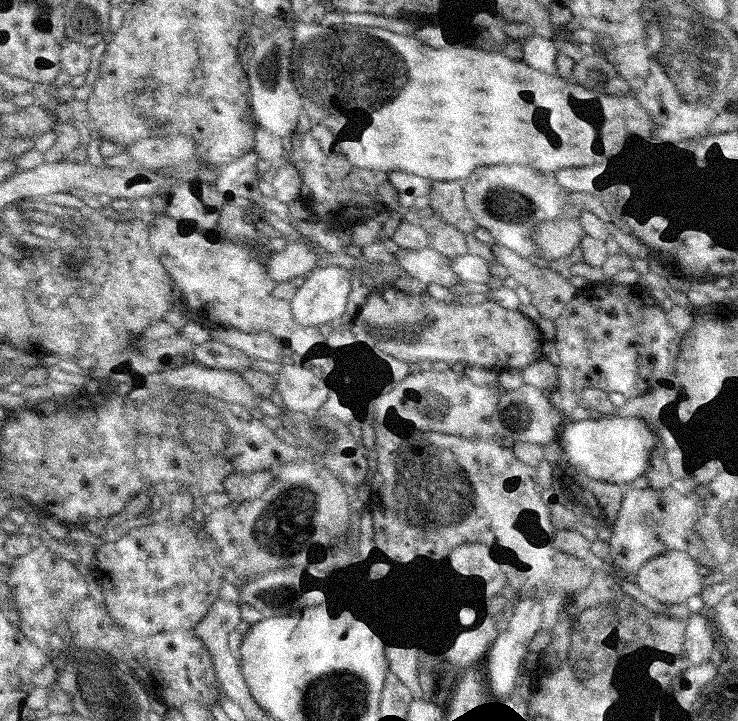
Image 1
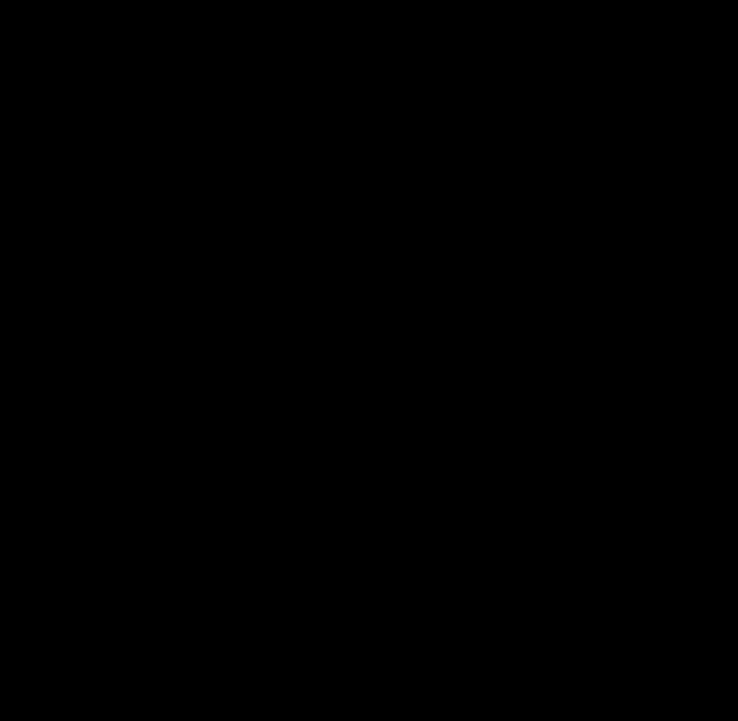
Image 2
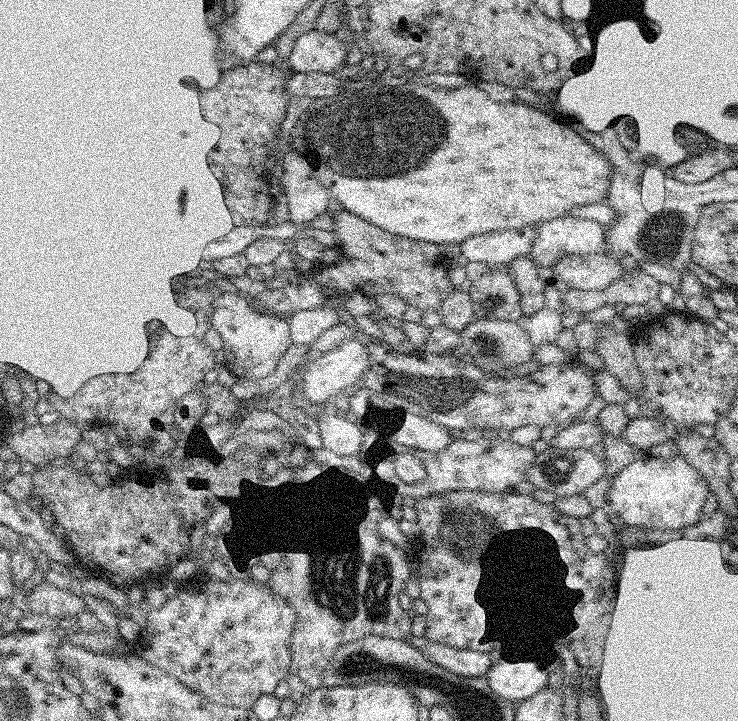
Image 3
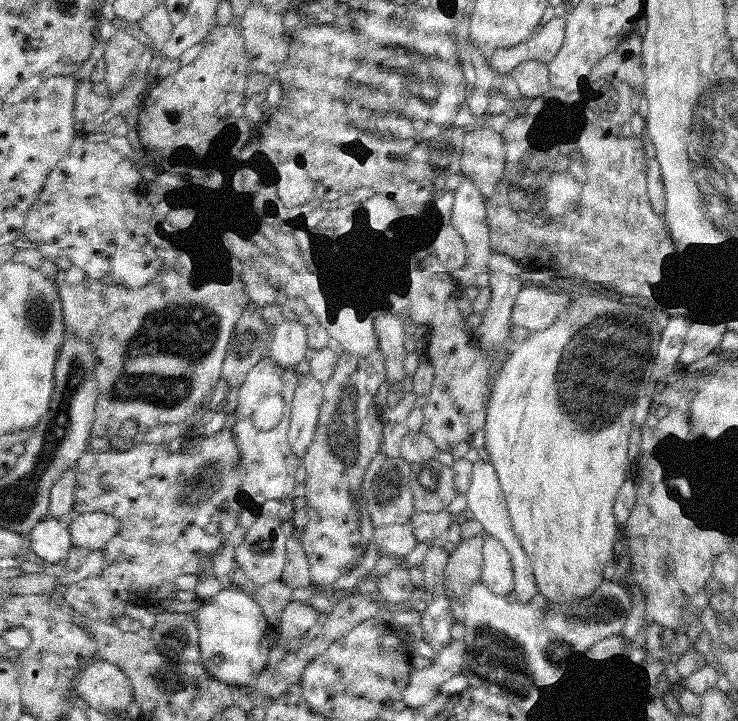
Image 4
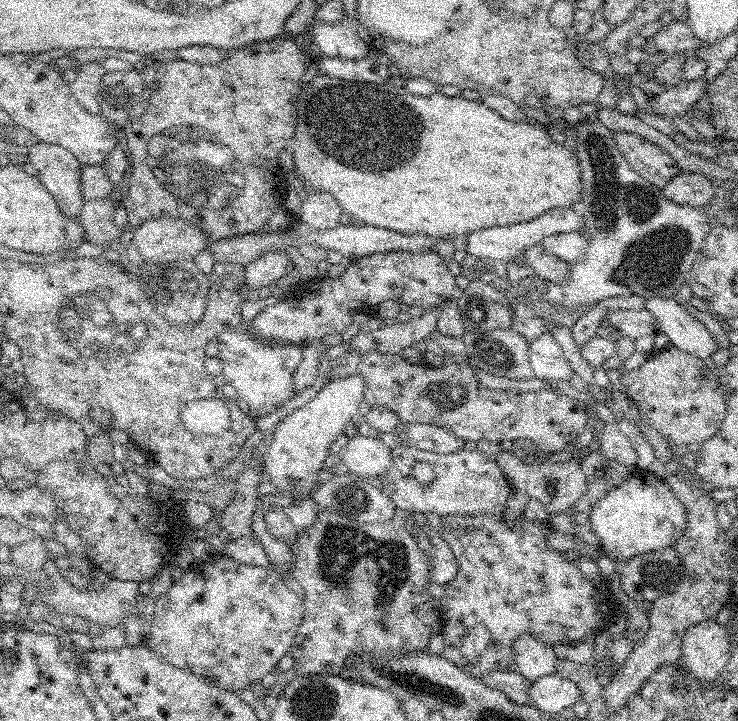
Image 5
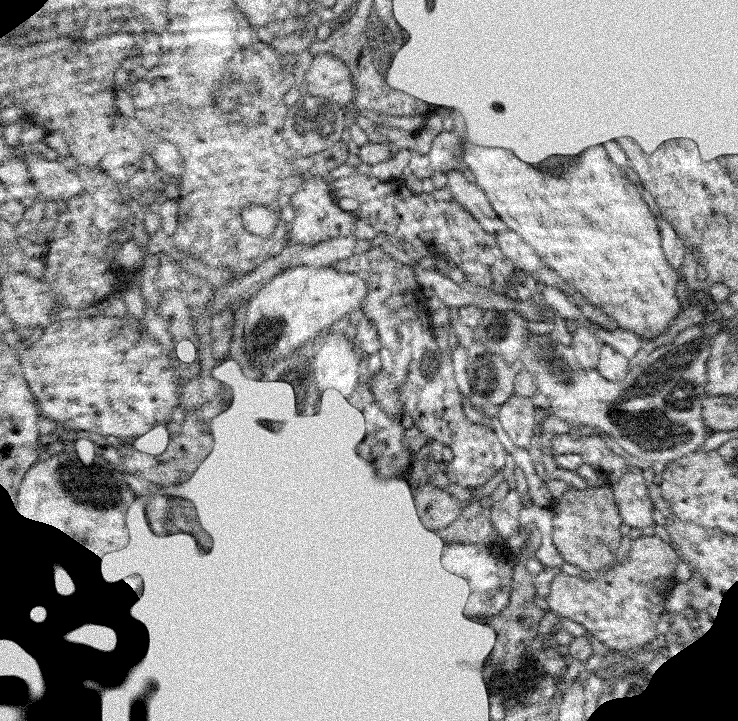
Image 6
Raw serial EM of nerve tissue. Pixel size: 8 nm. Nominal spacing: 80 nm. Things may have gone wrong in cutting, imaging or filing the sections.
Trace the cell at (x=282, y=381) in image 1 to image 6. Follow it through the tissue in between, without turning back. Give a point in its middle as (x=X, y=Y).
(x=337, y=371)

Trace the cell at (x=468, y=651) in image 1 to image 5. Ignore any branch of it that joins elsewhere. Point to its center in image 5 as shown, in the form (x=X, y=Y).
(x=554, y=694)

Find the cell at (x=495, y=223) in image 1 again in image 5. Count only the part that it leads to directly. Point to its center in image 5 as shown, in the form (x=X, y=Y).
(x=573, y=247)

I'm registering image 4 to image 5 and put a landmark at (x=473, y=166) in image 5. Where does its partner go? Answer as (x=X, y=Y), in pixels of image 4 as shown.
(x=561, y=473)

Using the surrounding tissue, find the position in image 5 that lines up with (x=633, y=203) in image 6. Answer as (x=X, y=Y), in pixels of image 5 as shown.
(x=463, y=111)

